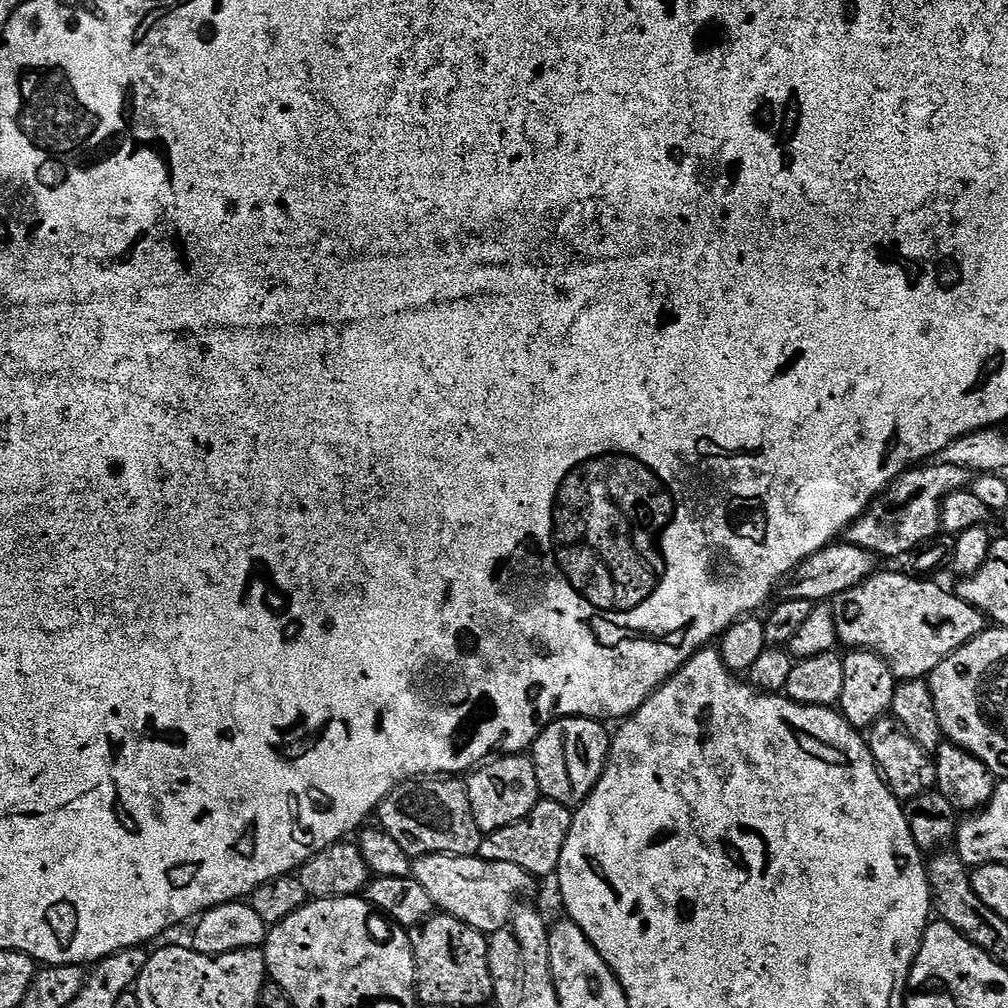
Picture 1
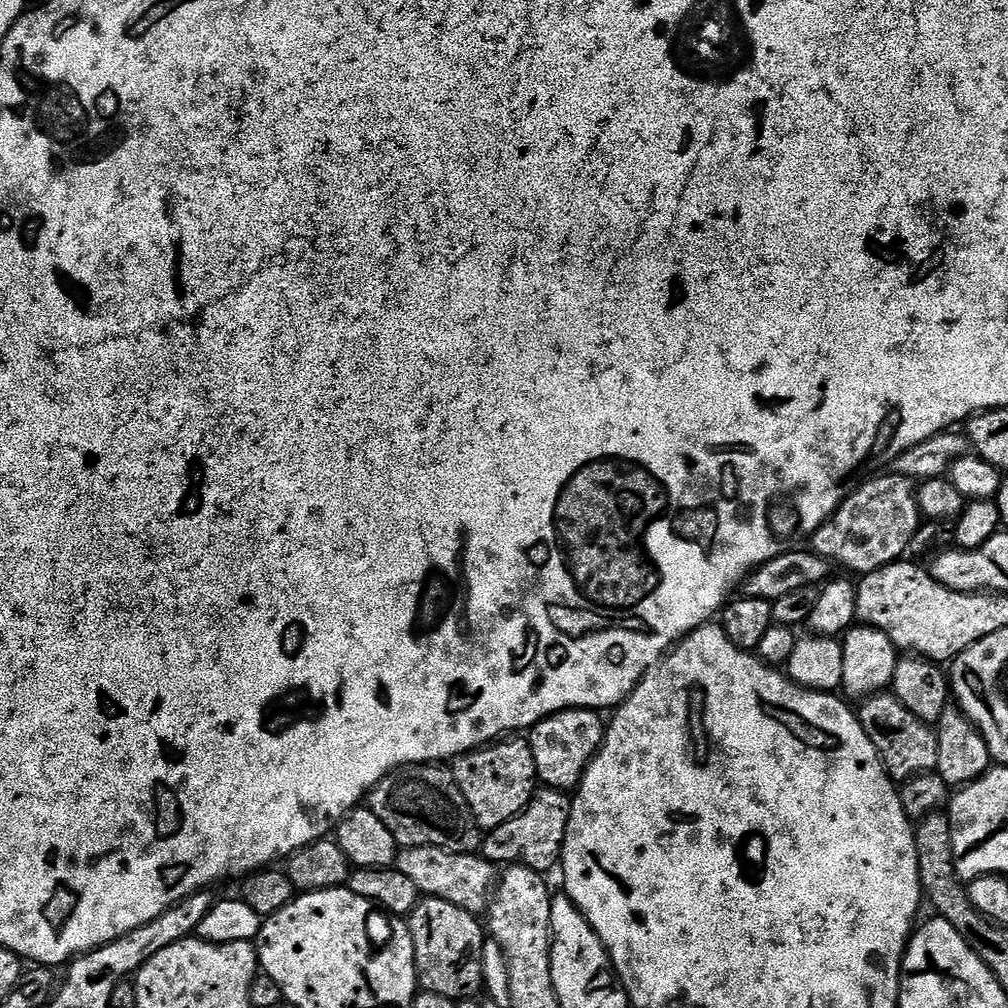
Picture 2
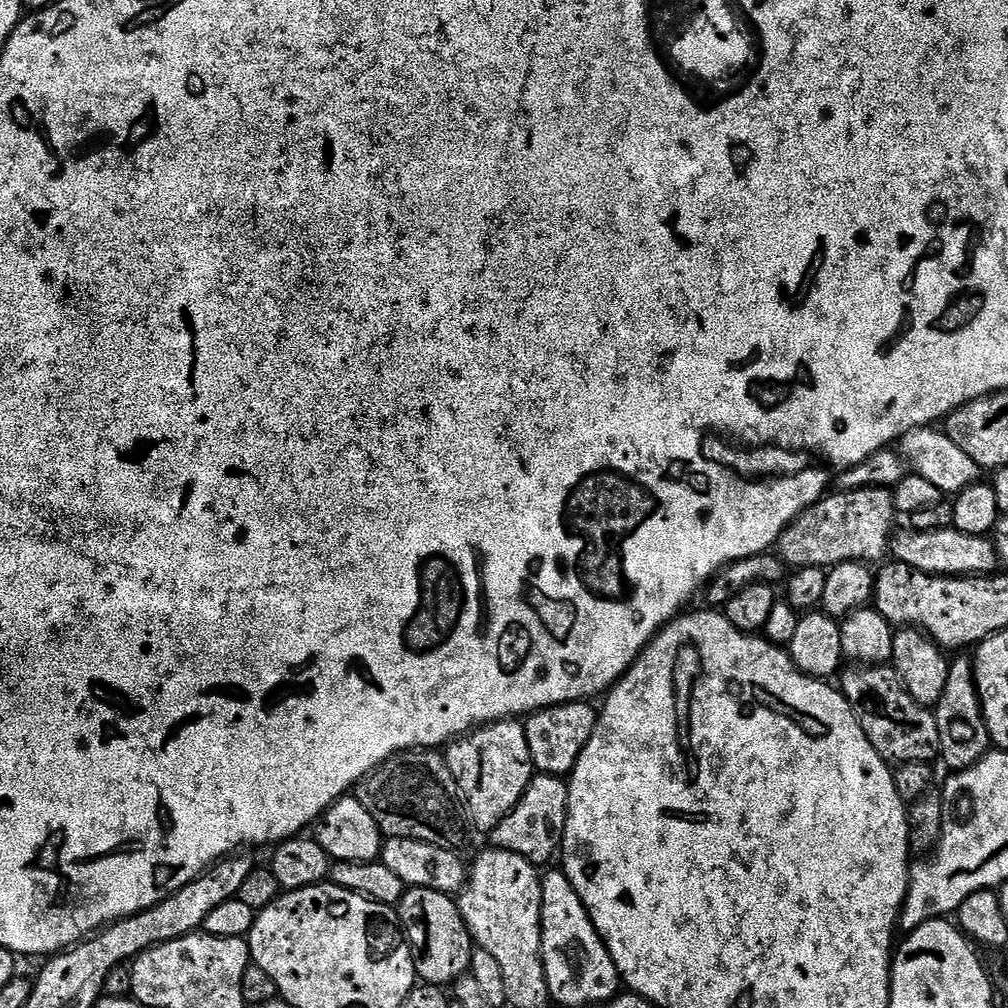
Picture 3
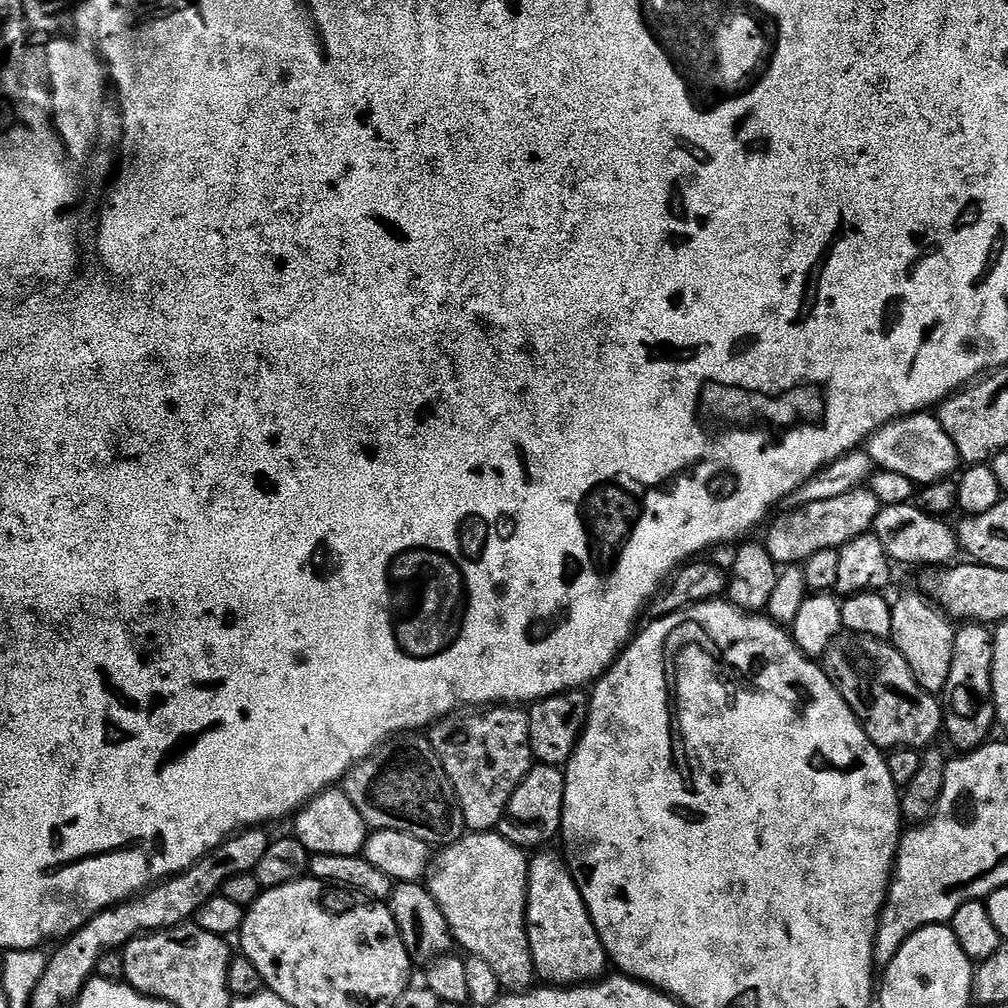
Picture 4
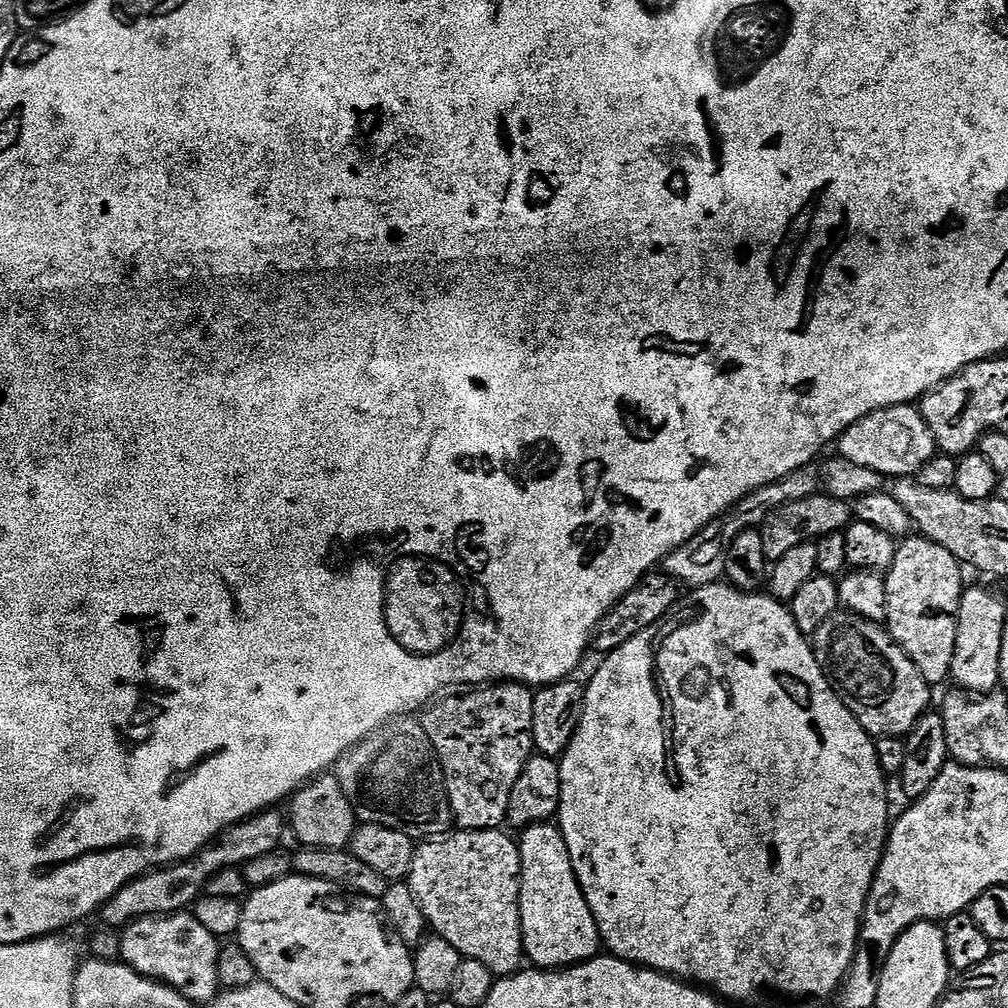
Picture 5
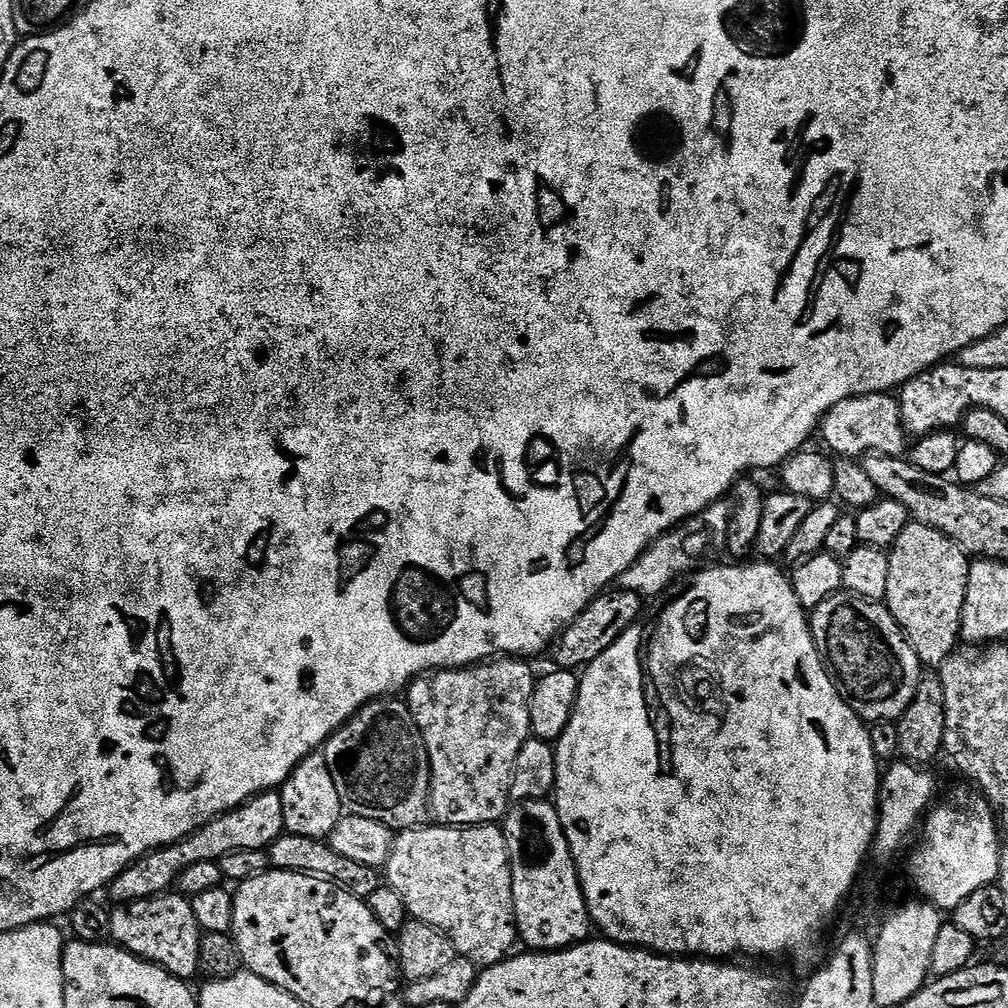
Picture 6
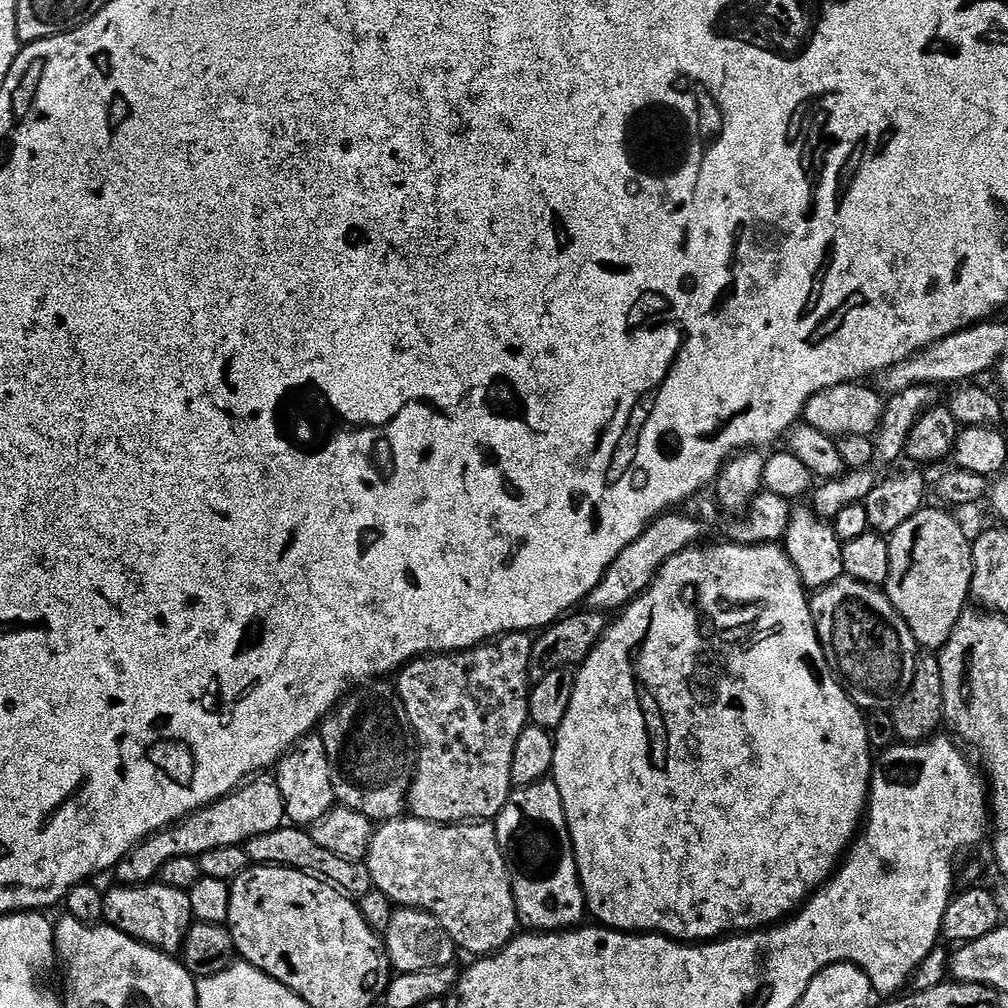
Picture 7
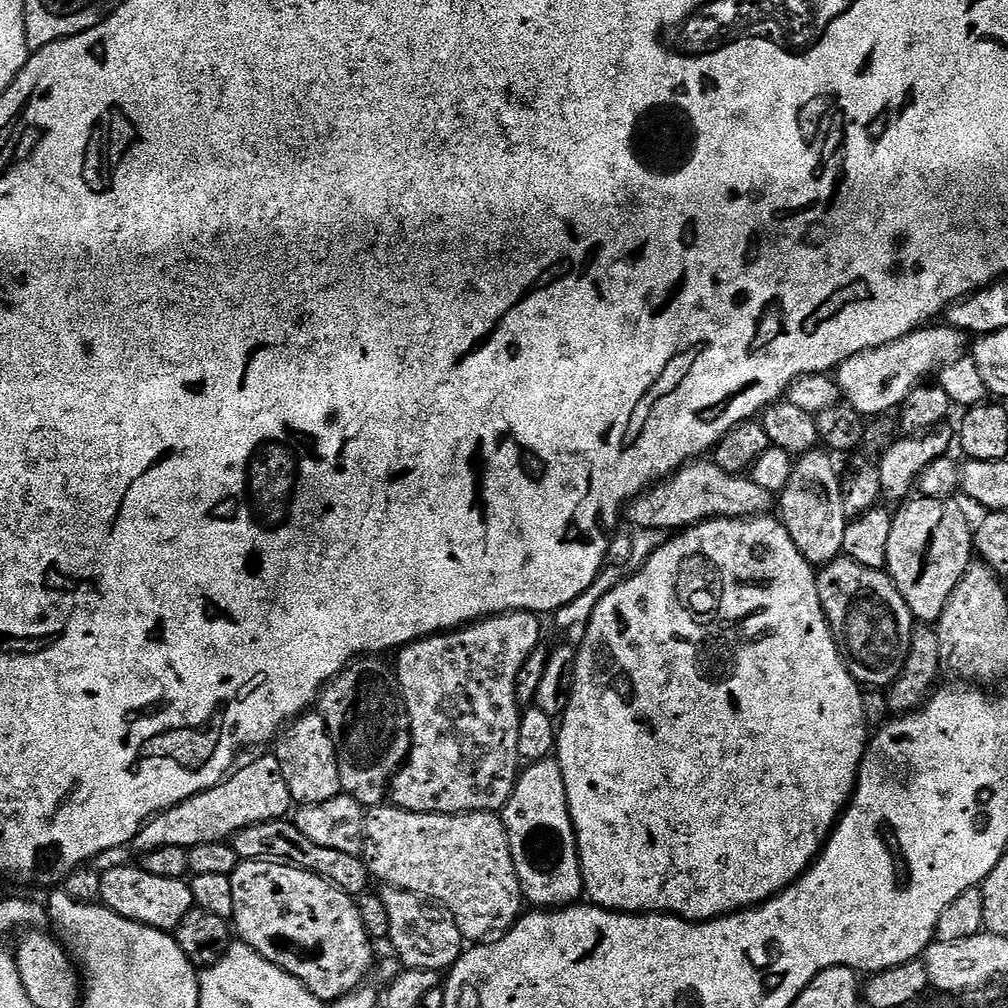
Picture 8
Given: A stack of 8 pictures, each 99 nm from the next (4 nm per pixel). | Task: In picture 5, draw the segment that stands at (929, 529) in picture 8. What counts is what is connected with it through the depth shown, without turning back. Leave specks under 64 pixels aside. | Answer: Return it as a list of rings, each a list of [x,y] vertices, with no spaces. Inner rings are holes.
[[[912,534],[897,547],[892,567],[884,576],[888,633],[902,646],[910,662],[918,666],[922,678],[933,686],[949,679],[950,662],[954,662],[956,615],[966,587],[963,571],[960,561],[946,546]]]

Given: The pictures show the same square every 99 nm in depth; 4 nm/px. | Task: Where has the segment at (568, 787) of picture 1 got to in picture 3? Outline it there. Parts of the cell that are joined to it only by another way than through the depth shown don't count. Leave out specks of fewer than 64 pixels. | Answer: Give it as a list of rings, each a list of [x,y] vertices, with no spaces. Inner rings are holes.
[[[588,702],[555,704],[553,708],[541,708],[540,711],[531,713],[523,721],[526,742],[530,742],[532,767],[537,773],[563,777],[571,774],[582,750],[586,750],[586,742],[590,742],[596,729],[598,712],[592,706]]]

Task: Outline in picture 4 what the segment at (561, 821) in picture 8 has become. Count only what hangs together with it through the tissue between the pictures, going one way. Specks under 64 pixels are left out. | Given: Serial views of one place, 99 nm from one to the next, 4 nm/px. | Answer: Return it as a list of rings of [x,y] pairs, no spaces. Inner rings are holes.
[[[540,850],[528,861],[528,941],[537,977],[548,986],[579,986],[599,981],[609,971],[610,961],[598,930],[586,910],[586,902],[559,851]]]

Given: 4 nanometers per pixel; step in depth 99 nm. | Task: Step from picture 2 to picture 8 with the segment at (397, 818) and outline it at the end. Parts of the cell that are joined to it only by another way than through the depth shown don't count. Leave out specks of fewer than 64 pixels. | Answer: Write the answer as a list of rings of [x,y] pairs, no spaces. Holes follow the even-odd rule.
[[[357,658],[348,667],[324,685],[318,697],[318,714],[326,722],[330,738],[334,742],[340,791],[345,796],[352,796],[371,810],[385,803],[390,792],[392,780],[408,758],[412,749],[412,729],[408,727],[408,713],[394,683],[393,673],[376,658]]]

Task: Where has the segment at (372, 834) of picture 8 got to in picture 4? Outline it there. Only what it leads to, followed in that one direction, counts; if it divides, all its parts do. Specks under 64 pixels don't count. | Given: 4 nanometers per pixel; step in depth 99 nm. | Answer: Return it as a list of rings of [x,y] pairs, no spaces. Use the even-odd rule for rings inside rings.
[[[499,831],[491,832],[468,832],[453,844],[441,847],[438,855],[433,859],[430,865],[430,875],[426,880],[428,893],[434,898],[434,902],[438,902],[438,906],[442,910],[442,914],[446,914],[446,922],[452,931],[453,941],[457,945],[460,944],[465,948],[465,953],[482,958],[482,962],[487,962],[494,974],[498,974],[498,982],[501,989],[507,990],[509,993],[523,992],[533,987],[534,981],[537,979],[536,967],[534,966],[534,958],[530,954],[530,942],[528,941],[528,861],[529,853],[525,849],[514,846],[514,842],[510,842],[506,838],[500,836]]]

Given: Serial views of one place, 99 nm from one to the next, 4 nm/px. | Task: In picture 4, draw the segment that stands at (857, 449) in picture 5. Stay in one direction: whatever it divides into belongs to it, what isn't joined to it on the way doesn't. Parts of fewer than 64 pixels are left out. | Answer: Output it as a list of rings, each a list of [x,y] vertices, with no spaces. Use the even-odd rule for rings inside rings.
[[[923,411],[913,412],[911,416],[901,416],[868,437],[866,451],[876,463],[877,469],[902,474],[902,478],[910,478],[917,486],[927,486],[949,479],[961,467],[962,461],[954,442],[950,442],[950,434],[942,430],[935,415],[928,415],[932,414]]]

